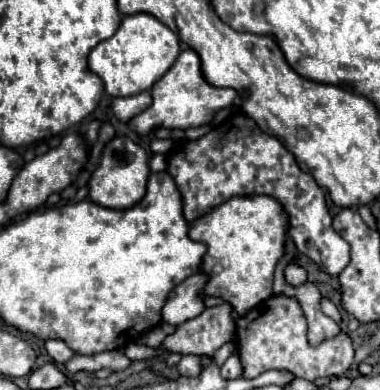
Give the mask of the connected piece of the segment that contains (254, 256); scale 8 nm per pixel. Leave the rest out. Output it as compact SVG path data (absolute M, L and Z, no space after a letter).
M235 196L217 208L213 208L209 214L193 220L189 224L189 238L197 242L207 244L207 252L203 256L201 272L207 274L207 284L203 288L203 296L217 296L229 302L239 316L261 304L261 300L267 300L273 296L273 272L277 262L283 256L283 244L285 244L285 212L281 212L281 204L273 200L271 196Z

